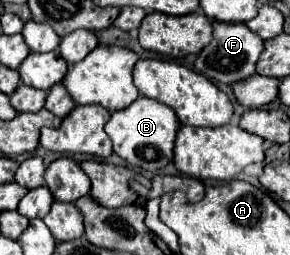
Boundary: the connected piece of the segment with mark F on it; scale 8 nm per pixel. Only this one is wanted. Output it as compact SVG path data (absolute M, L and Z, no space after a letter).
M219 22L213 30L213 40L209 42L209 46L205 46L199 52L195 60L195 70L205 74L209 80L223 82L223 84L235 84L255 74L255 64L261 52L263 52L263 40L257 38L257 34L253 34L245 24Z

